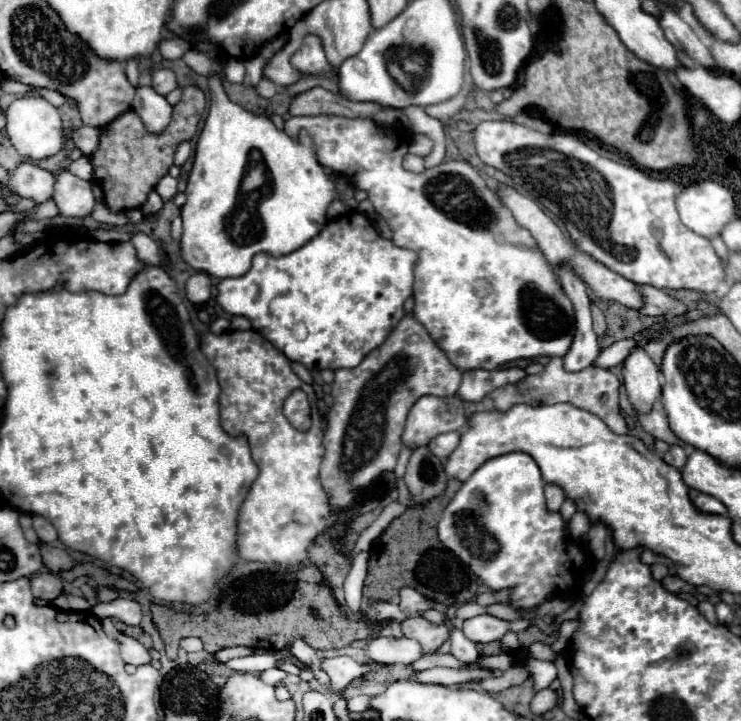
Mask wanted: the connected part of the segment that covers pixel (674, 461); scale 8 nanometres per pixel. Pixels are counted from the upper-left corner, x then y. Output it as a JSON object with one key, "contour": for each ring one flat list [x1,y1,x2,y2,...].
{"contour":[[671,446,671,450,665,452,665,456,663,456,663,460,665,460,669,466,677,468,677,470,681,470,681,466,685,464,685,458,687,458,687,454,685,454,685,450,683,450,681,446]]}

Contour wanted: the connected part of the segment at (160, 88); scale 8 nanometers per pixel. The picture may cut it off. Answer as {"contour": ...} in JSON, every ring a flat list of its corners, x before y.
{"contour":[[159,68,153,72,153,88,161,94,167,96,173,88,177,88,175,82,175,72,171,68]]}

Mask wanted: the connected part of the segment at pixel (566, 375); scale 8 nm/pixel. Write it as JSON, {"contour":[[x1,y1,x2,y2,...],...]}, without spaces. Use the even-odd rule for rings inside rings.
{"contour":[[551,358,541,374,527,376,515,384,505,384,501,388,491,390,479,402,479,410,507,412,515,404,541,406,541,404,557,404,557,402,569,402,577,408,583,408,583,410,599,416,609,426,611,432,627,434,627,424,625,424,621,410,619,410,619,380,617,380,617,376,611,370,605,370,601,366,589,366,581,372,567,372,563,368,561,358]]}

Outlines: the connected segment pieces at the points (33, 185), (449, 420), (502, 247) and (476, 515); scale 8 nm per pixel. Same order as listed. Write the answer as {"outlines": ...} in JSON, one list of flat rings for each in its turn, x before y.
{"outlines":[[[21,162,15,170,9,172,7,188,21,198,31,198,35,202,45,202,53,194,55,174,43,170,31,162]],[[421,396,409,410,403,444,417,448,443,432,459,430,467,422,463,400,457,396]],[[319,115,307,116,307,118,289,118,285,122,285,132,291,138,299,138,299,132,307,130,309,136,313,138,315,144,315,154,321,166,331,168,333,172,341,172,345,176,349,176,353,180,353,186,359,190,365,190,369,194,369,200,375,208,375,212,379,212,383,216,383,220,389,224,389,228,393,230,393,244,401,246,401,248,409,248,415,250,419,260,415,266,415,286,413,286,413,296,415,296,415,308,413,314,415,318,427,328,427,332,431,334,431,338,437,342,437,346,441,346,441,350,445,350,447,358,459,368,459,370,475,370,475,368,483,368,483,370,495,370,501,364,507,362,515,362,515,360,523,360,523,358,537,358,537,356,565,356,565,352,571,346,573,334,575,334,575,322,573,322,573,306,569,302,569,298,563,296,561,284,555,276,555,272,549,268,549,264,545,262,543,254,539,252,537,244,533,242,531,234,517,226,515,218,509,214,509,210,505,210,505,206,501,206,501,202,497,202,495,192,485,184,485,180,481,178,481,174,469,164,469,162,449,162,449,166,435,166,433,170,425,170,423,174,413,174,407,172,403,168,403,156,407,154,407,144,409,144,409,132,405,128,391,128,385,124,377,124,371,118,341,118,335,115]],[[509,452,487,460,473,472,469,480,457,490,449,506,439,520,439,540,453,550,493,592,509,588,509,604,519,610,533,610,545,602,551,602,564,592,578,586,580,575,590,567,587,553,571,540,569,524,559,512,551,512,543,492,545,480,537,462,525,452]]]}

